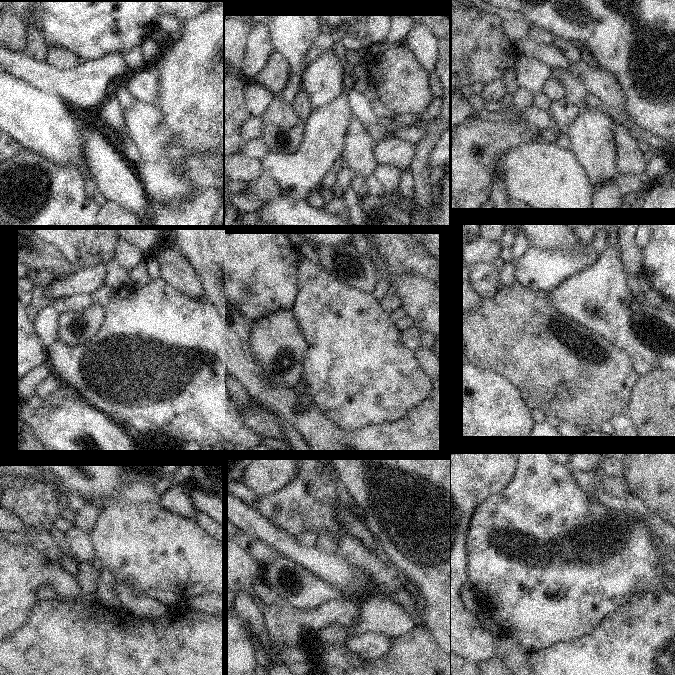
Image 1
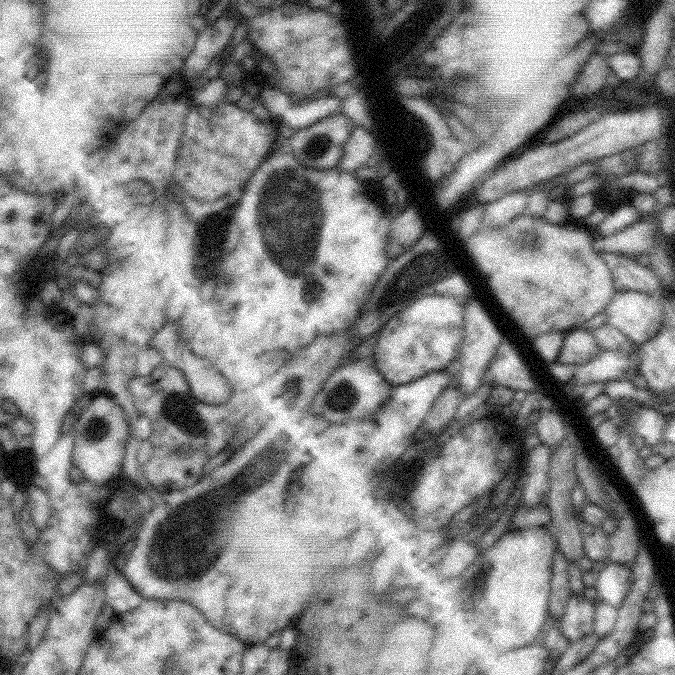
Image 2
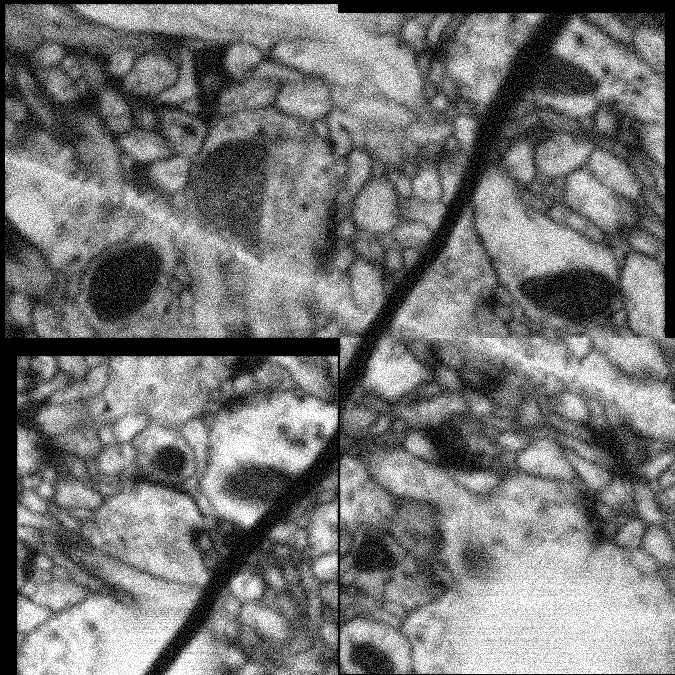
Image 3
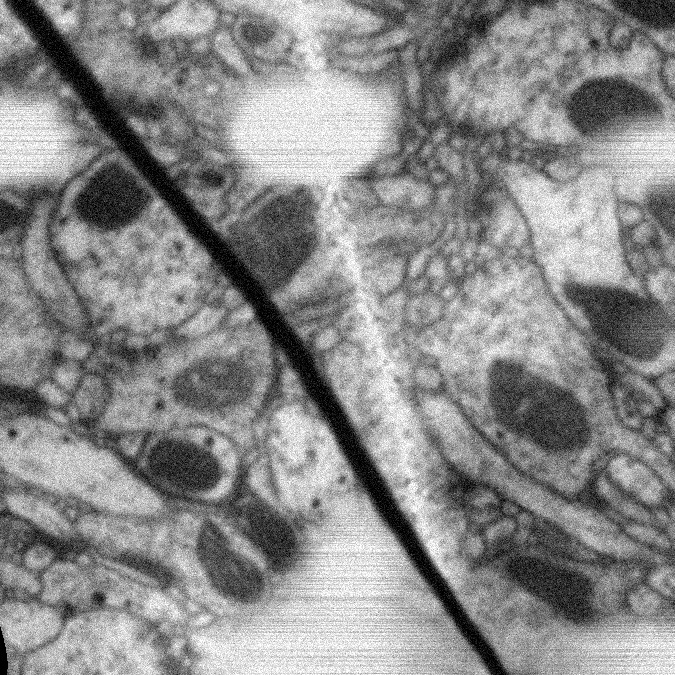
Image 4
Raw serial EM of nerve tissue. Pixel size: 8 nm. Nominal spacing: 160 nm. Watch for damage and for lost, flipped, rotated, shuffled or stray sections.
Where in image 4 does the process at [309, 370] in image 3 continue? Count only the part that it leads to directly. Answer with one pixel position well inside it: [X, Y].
[282, 255]

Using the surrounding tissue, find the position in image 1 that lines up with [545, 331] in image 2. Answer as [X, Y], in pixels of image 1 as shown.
[253, 92]

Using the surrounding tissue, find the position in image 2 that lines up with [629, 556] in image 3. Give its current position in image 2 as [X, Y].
[222, 674]

